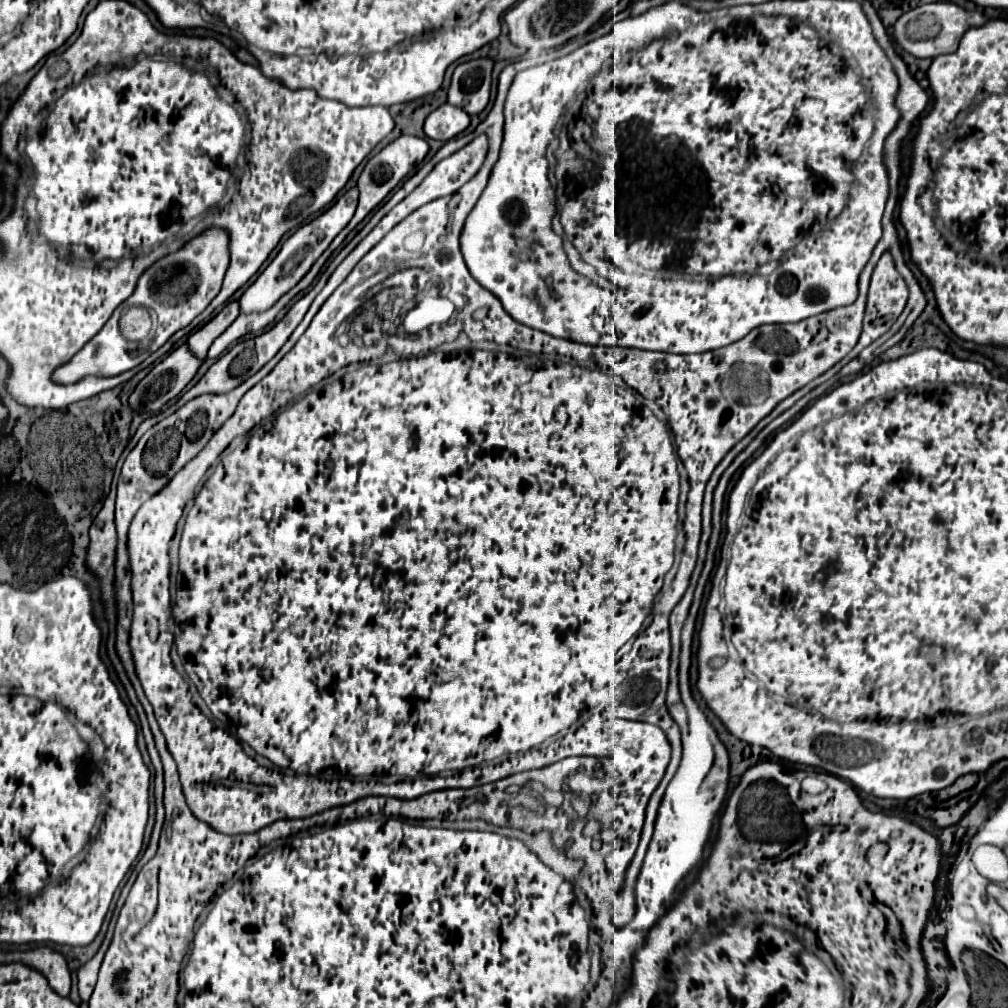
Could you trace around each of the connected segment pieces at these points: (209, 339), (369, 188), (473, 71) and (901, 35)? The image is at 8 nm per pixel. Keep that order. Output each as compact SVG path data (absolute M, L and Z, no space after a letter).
M228 302L224 306L224 310L220 314L216 314L210 322L206 322L200 330L196 330L190 338L188 338L188 348L190 352L198 358L204 360L206 352L210 348L210 344L238 318L238 302Z
M400 136L394 142L390 142L382 152L378 152L374 158L370 158L358 178L358 192L360 192L360 200L358 200L358 208L354 218L348 224L348 230L354 228L356 224L360 224L364 220L366 214L370 214L370 210L374 210L384 198L386 194L410 172L414 170L428 154L428 142L416 136Z
M488 58L458 64L448 90L448 104L462 108L466 114L480 114L490 100L490 76L494 62Z
M932 2L918 6L910 12L904 12L892 30L894 42L910 52L916 58L936 58L938 54L948 54L956 50L956 44L960 42L960 36L970 28L970 24L982 24L986 20L980 12L966 12L964 8L952 4L952 2Z

